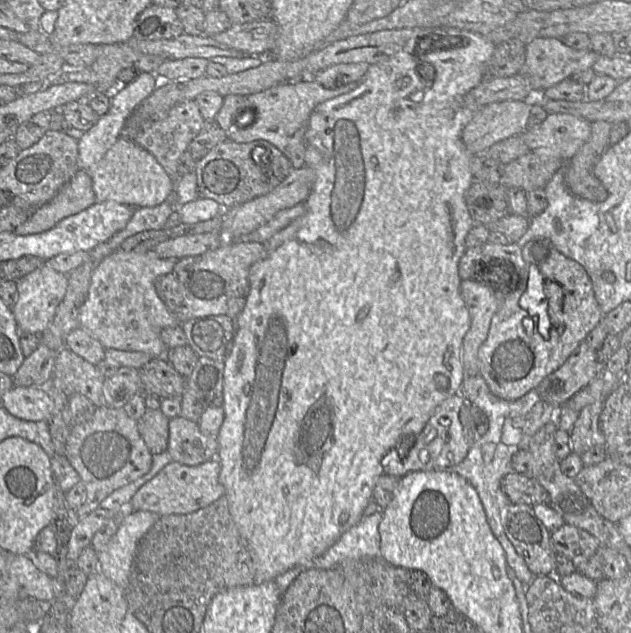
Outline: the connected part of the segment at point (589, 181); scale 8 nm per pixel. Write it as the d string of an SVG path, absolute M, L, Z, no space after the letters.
M607 121L591 123L591 135L588 141L569 160L565 183L571 193L590 200L603 202L608 193L595 176L595 165L609 146L609 135L612 124Z

